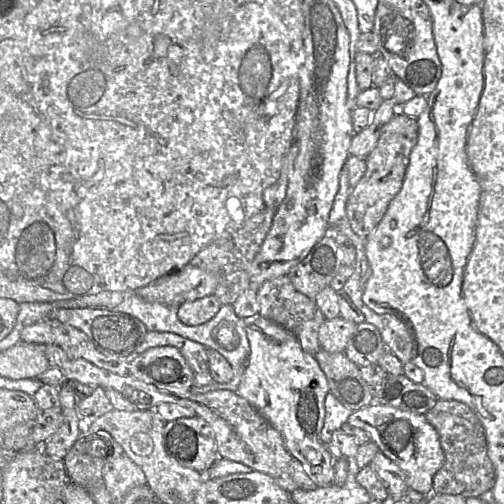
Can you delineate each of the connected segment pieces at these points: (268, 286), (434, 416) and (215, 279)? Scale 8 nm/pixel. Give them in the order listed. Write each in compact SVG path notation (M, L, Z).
M284 275L264 282L257 291L259 314L292 333L299 341L304 352L315 355L321 348L318 331L325 320L315 300L297 291L289 276Z
M437 399L425 416L438 432L445 455L444 464L433 478L433 494L472 498L491 491L495 483L495 470L488 456L484 427L471 408L460 401Z
M188 264L181 270L159 278L135 292L148 302L180 306L213 295L220 282L220 274Z

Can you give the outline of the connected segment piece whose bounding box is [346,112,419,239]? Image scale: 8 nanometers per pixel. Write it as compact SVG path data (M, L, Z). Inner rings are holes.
M398 112L383 129L375 148L366 158L367 169L359 183L352 188L346 206L352 230L366 239L384 217L390 203L400 191L409 164L410 154L419 136L417 118Z

